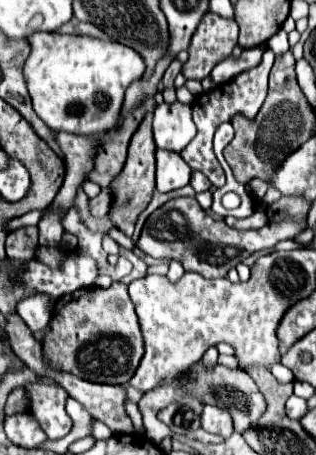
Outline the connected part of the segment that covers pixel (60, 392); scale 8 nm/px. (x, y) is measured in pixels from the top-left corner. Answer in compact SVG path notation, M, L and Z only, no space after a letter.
M32 383L26 387L30 393L30 413L42 423L42 429L46 431L48 439L60 439L68 435L72 421L64 409L66 403L66 391L58 385L46 385L46 383Z

